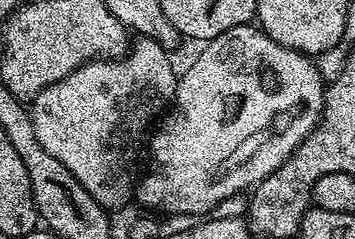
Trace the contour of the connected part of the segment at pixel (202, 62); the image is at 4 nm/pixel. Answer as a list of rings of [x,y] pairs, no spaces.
[[[251,23],[232,27],[232,31],[224,31],[224,35],[205,42],[199,49],[202,50],[199,51],[198,58],[186,70],[181,70],[178,78],[178,90],[174,92],[172,108],[169,110],[169,113],[171,112],[170,118],[167,119],[166,126],[155,137],[153,134],[149,138],[150,170],[147,173],[145,170],[141,174],[136,186],[137,204],[140,203],[146,208],[143,210],[153,211],[158,215],[169,215],[171,213],[179,213],[180,215],[213,214],[214,208],[224,199],[243,191],[253,190],[261,185],[265,177],[272,175],[272,171],[276,171],[276,167],[280,167],[294,154],[296,147],[300,147],[303,139],[318,126],[318,120],[322,118],[322,103],[326,100],[326,85],[318,70],[317,60],[313,56],[300,51],[292,51],[288,47],[276,43],[276,39],[272,39],[266,33],[263,33],[257,24]]]

